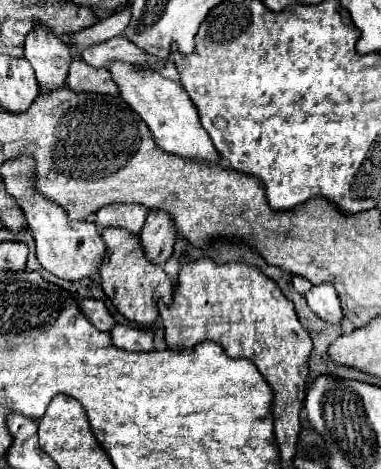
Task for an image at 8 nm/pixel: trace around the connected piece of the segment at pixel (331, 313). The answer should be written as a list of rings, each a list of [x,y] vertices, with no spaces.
[[[328,282],[312,286],[312,290],[304,296],[310,310],[320,316],[322,320],[330,322],[330,324],[340,324],[342,322],[342,308],[340,308],[340,300],[338,294],[334,290],[334,286],[330,286]]]

